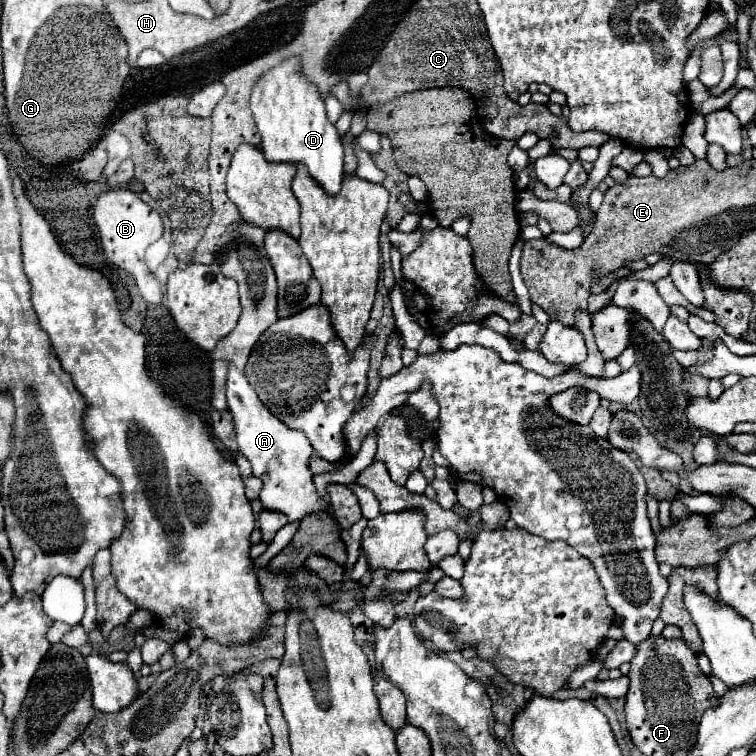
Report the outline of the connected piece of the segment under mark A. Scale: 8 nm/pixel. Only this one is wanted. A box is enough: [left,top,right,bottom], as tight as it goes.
[227,365,329,521]

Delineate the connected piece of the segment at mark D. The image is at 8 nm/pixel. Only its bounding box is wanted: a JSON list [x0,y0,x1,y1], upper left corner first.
[251,57,343,193]

